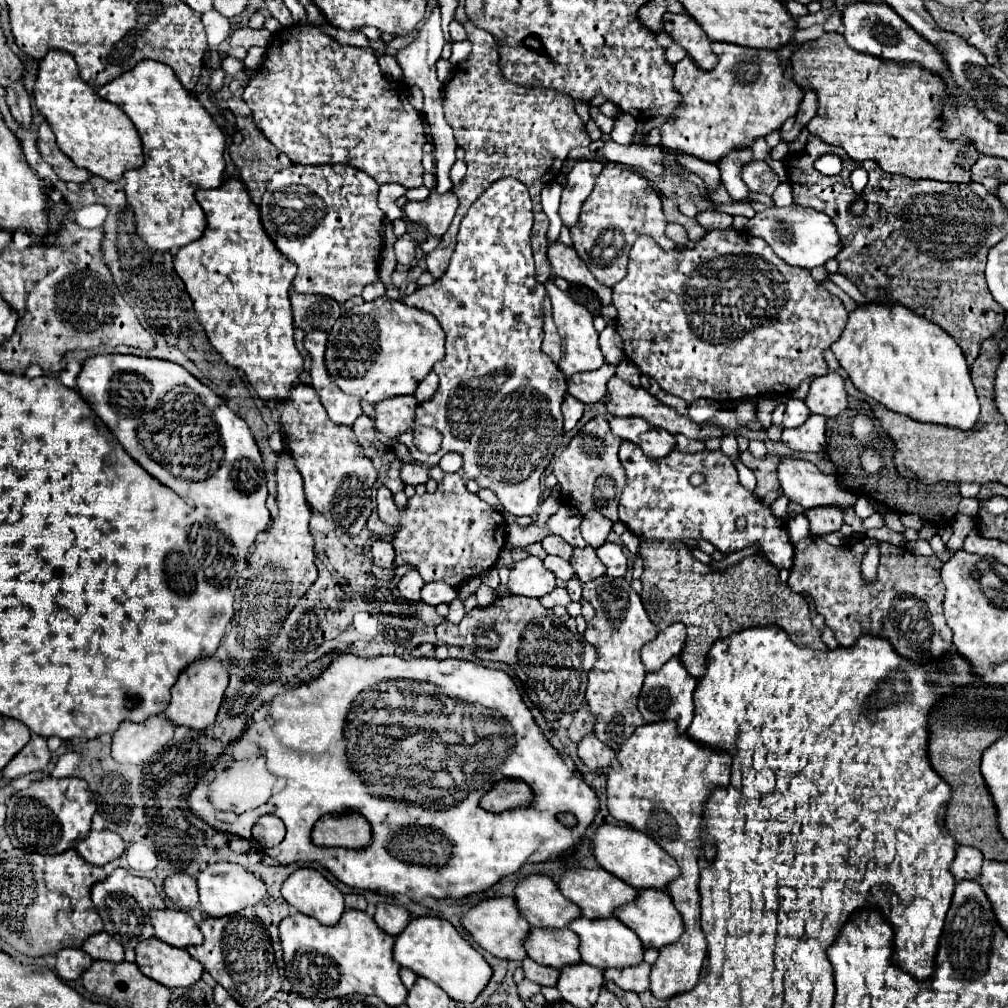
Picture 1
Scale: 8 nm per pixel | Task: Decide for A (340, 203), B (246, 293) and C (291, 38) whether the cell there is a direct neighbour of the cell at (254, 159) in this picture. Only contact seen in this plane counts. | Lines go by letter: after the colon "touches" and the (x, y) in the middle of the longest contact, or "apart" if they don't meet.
A: touches (270, 178)
B: touches (247, 190)
C: touches (261, 131)

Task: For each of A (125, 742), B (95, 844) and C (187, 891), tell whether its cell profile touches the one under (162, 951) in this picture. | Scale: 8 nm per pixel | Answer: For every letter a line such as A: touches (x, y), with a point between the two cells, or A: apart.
A: apart
B: apart
C: apart

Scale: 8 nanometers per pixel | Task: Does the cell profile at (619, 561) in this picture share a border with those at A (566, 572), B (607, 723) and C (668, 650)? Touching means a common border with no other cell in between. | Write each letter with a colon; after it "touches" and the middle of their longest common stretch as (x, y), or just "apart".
A: apart
B: touches (613, 577)
C: apart

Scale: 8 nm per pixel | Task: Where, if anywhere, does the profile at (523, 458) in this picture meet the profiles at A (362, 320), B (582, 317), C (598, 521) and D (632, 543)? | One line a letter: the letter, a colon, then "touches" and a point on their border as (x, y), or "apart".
A: touches (436, 321)
B: touches (561, 371)
C: apart
D: apart

